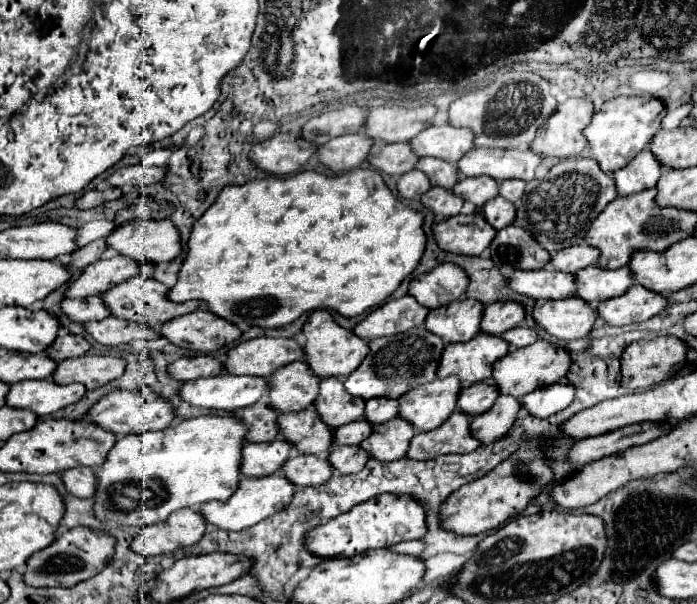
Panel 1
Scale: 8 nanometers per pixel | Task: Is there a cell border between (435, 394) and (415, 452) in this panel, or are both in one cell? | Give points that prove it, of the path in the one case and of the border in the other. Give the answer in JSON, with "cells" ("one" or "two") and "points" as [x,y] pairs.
{"cells":"two","points":[[418,432],[434,431],[443,424],[443,421],[447,420],[447,417],[452,412],[457,411]]}

